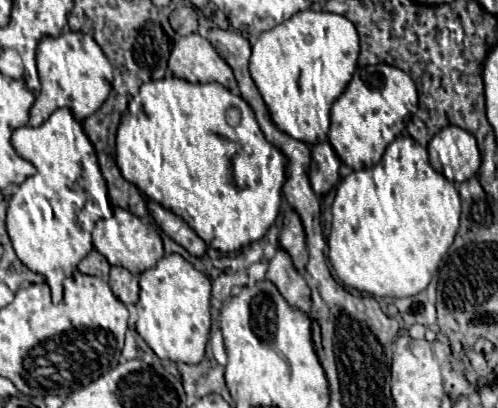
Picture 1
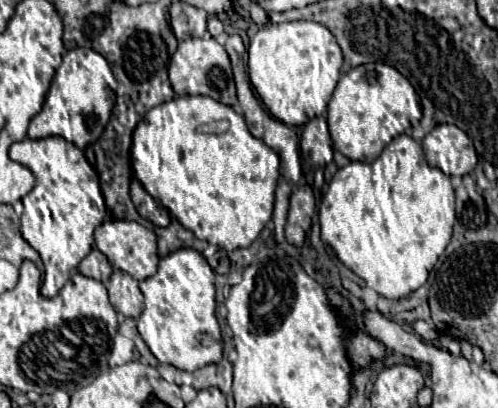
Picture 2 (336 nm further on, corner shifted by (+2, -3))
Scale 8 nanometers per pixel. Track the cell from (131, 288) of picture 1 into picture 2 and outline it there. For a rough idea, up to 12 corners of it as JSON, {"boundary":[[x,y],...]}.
{"boundary":[[113,271],[107,291],[117,313],[139,319],[143,293],[131,275]]}

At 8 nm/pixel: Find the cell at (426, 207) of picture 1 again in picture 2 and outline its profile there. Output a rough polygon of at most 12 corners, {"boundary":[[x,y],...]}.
{"boundary":[[397,135],[319,205],[321,240],[387,299],[427,281],[451,178]]}

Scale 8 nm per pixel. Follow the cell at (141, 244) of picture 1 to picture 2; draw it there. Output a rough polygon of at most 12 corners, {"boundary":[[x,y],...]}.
{"boundary":[[135,221],[101,223],[97,249],[143,281],[157,273],[157,237]]}

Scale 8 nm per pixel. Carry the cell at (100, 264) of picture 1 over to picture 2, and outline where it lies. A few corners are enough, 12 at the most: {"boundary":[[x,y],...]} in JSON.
{"boundary":[[93,249],[79,273],[106,284],[113,272],[107,258]]}

